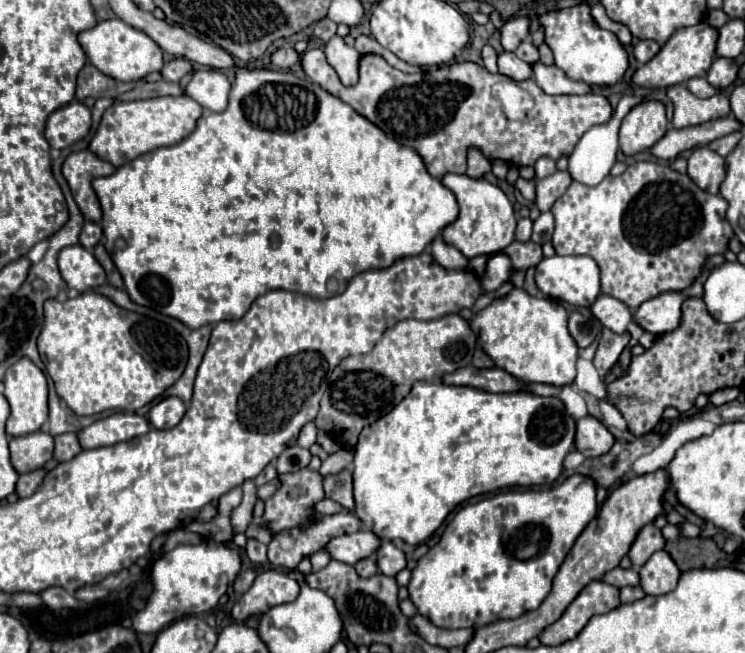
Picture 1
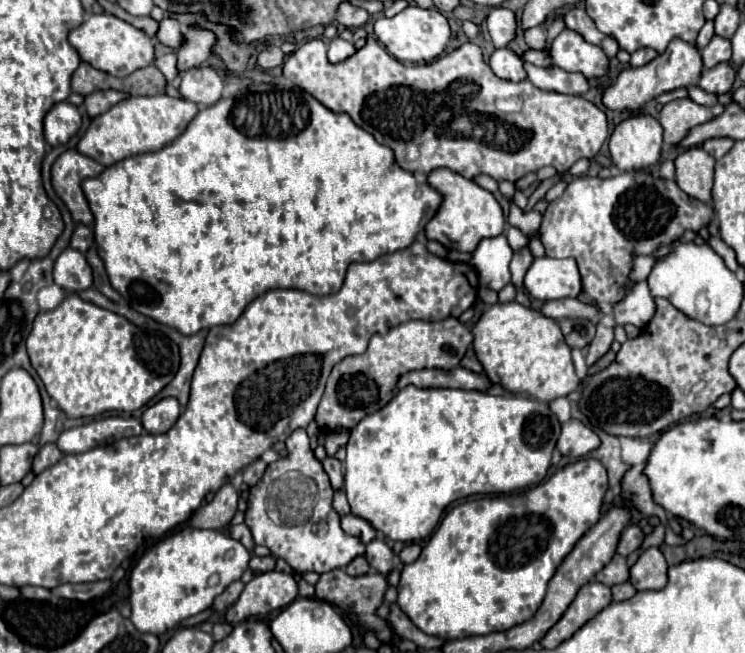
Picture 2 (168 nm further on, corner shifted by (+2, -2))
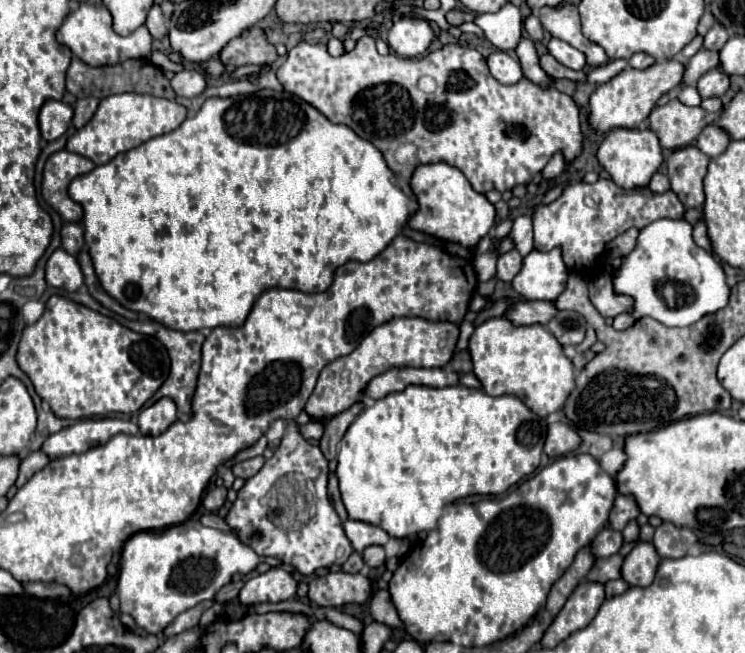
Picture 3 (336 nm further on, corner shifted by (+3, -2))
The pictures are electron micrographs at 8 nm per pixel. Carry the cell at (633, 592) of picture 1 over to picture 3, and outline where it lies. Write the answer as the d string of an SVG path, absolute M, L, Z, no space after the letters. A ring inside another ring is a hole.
M624 579L610 581L610 583L606 583L606 597L610 599L610 597L614 597L614 595L622 595L622 593L628 591L628 587L630 587L630 585L628 585Z

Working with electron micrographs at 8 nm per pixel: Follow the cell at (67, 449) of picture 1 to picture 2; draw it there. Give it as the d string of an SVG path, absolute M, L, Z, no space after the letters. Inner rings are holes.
M47 443L47 445L39 447L39 451L37 451L35 459L33 459L33 473L37 475L37 473L45 471L47 467L55 465L61 457L63 457L63 453L61 453L61 451L57 449L57 445L53 445L53 443Z

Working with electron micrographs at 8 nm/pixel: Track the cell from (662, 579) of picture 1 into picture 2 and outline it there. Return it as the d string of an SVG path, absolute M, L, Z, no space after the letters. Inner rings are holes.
M649 547L641 553L637 563L631 567L631 585L637 591L663 589L667 583L667 563L657 547Z

